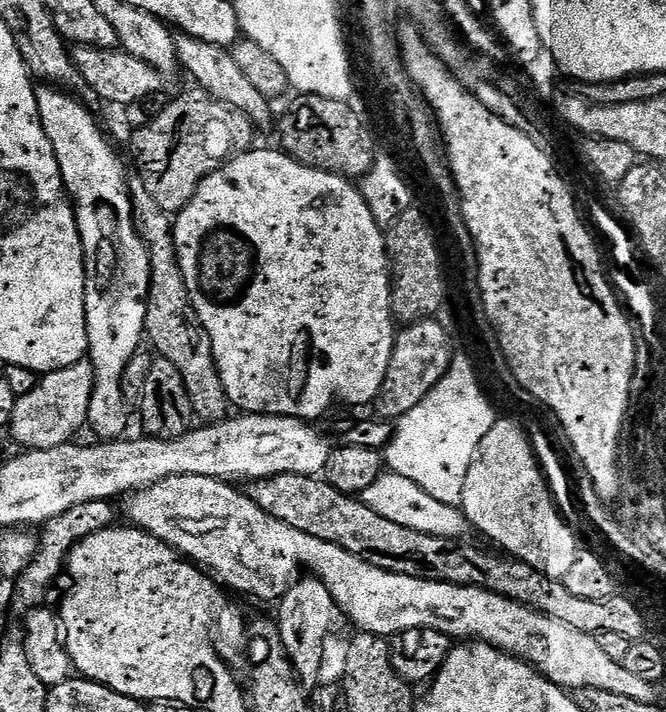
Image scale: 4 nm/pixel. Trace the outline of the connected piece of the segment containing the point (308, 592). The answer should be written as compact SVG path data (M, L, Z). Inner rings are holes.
M308 574L289 586L286 594L280 597L278 607L280 607L278 627L282 646L286 650L286 654L292 659L292 665L301 685L308 690L315 689L320 684L323 650L331 633L328 631L331 630L336 616L338 617L334 598L323 582Z

